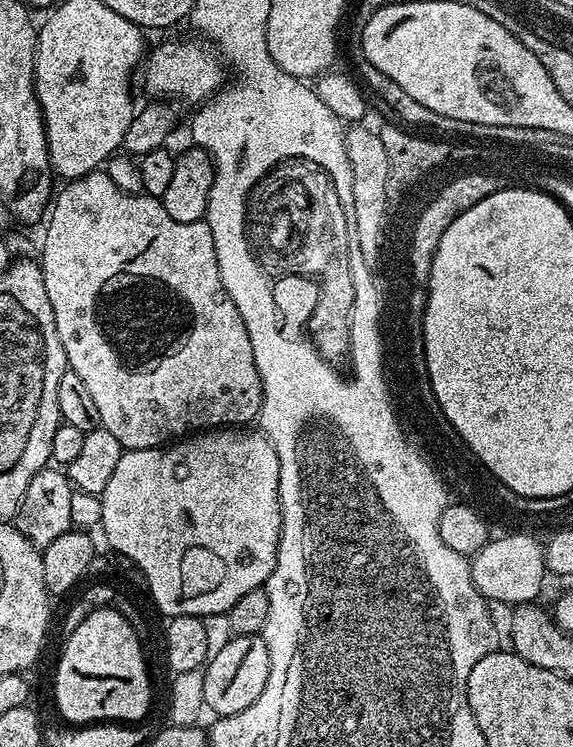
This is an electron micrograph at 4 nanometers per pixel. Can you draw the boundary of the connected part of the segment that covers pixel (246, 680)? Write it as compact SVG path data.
M263 635L233 636L230 642L226 642L226 646L222 646L222 650L218 650L218 654L210 657L203 669L203 674L204 708L207 711L216 712L217 717L222 717L233 716L246 710L246 706L253 704L258 698L258 694L262 694L262 690L266 690L266 678L270 678L270 654L266 650Z

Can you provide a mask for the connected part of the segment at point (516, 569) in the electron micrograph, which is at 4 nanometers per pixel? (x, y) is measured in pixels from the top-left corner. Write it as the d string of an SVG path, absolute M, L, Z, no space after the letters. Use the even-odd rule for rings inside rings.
M527 531L512 532L509 536L489 539L488 543L471 557L472 581L485 600L507 606L531 604L537 599L540 587L544 584L544 544L536 541L535 535ZM530 535L530 536L527 536Z

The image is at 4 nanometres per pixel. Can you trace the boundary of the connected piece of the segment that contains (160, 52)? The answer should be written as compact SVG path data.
M203 39L196 40L168 40L165 44L160 44L156 49L147 53L146 59L142 64L142 73L144 72L144 88L149 92L152 98L172 98L168 96L177 96L180 100L185 100L191 106L199 106L209 98L216 95L225 83L224 72L221 57L218 55L215 47Z

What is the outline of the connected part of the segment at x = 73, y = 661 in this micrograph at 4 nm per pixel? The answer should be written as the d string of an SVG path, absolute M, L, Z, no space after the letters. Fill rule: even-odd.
M116 607L94 608L72 628L60 661L56 664L56 708L76 726L88 726L93 722L140 722L148 712L152 700L152 688L148 685L148 668L144 665L144 652L140 649L137 629Z

